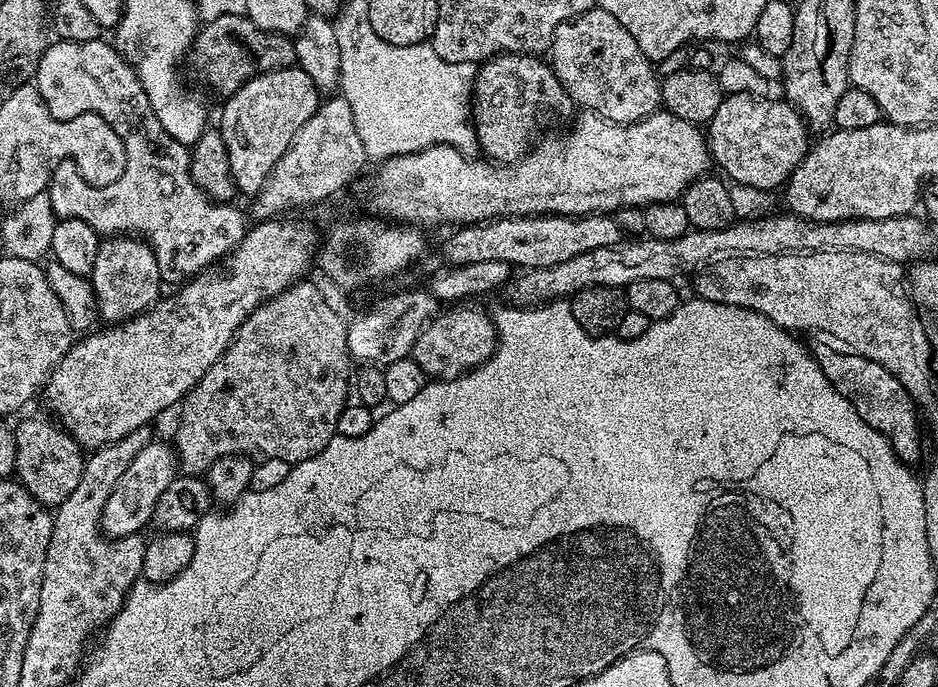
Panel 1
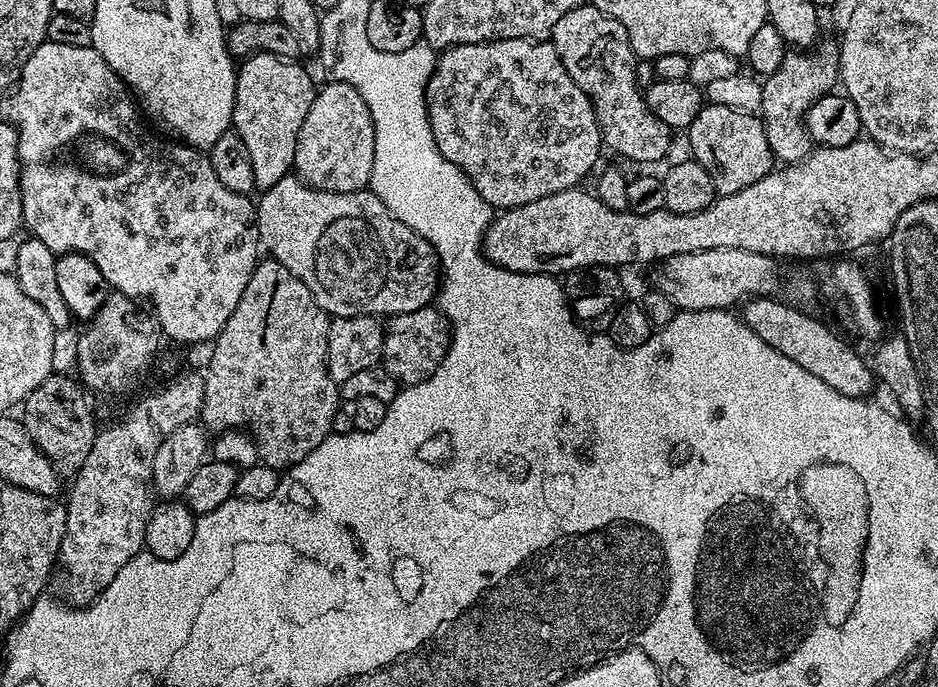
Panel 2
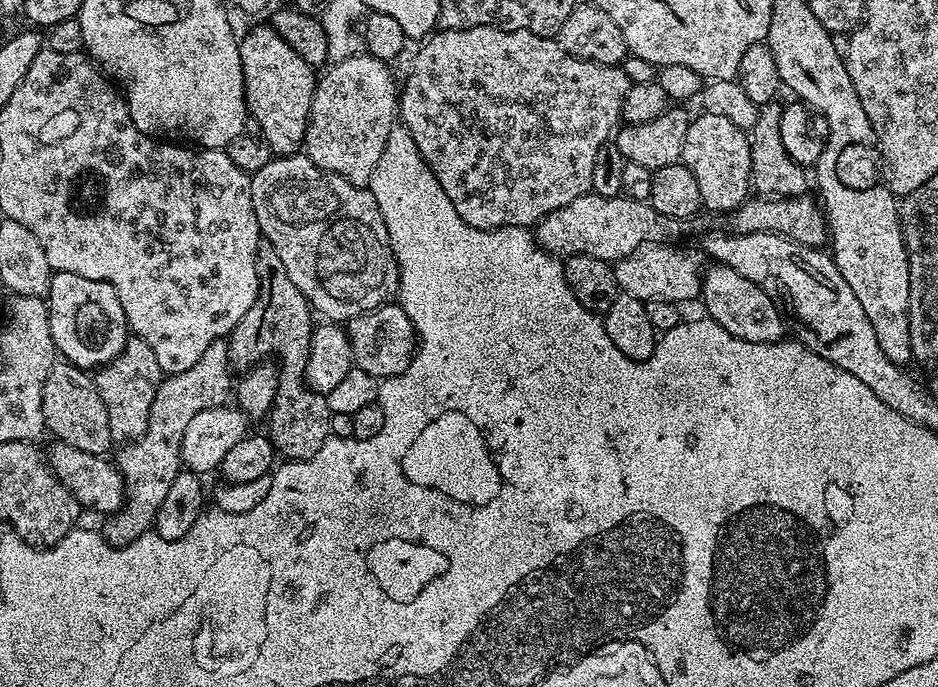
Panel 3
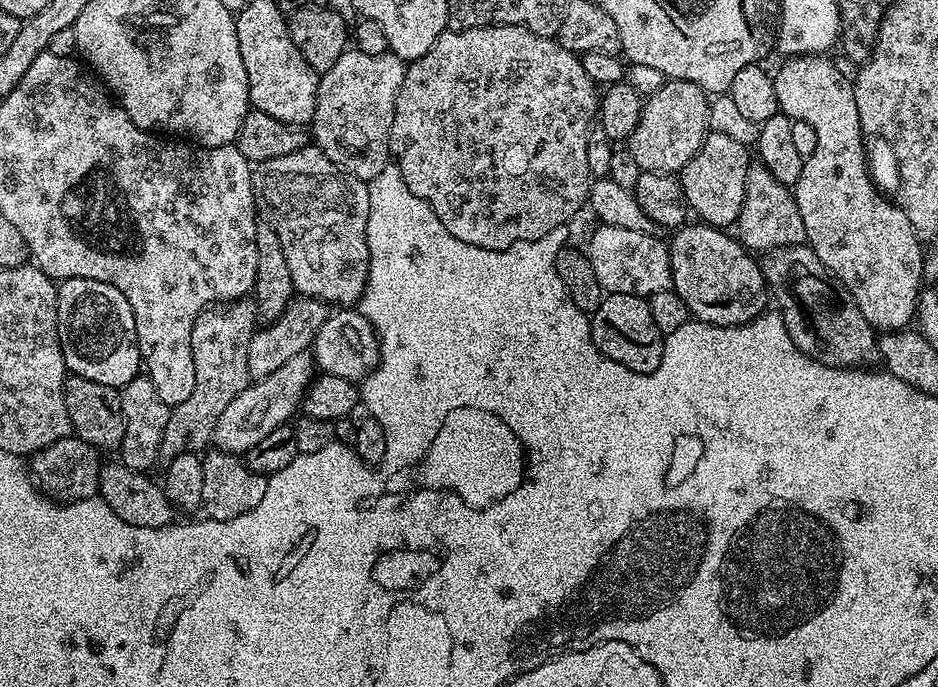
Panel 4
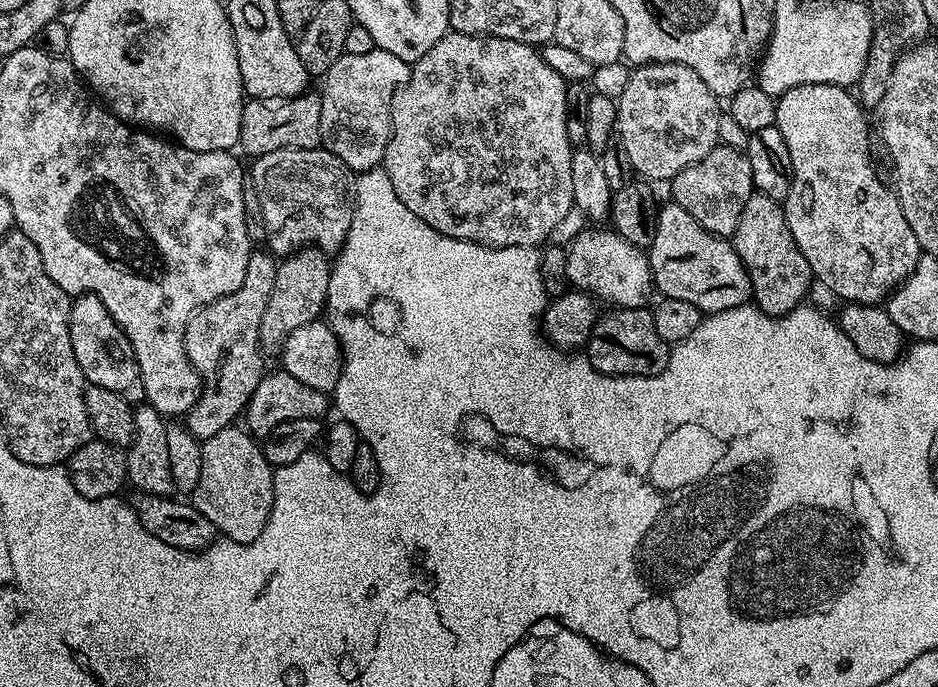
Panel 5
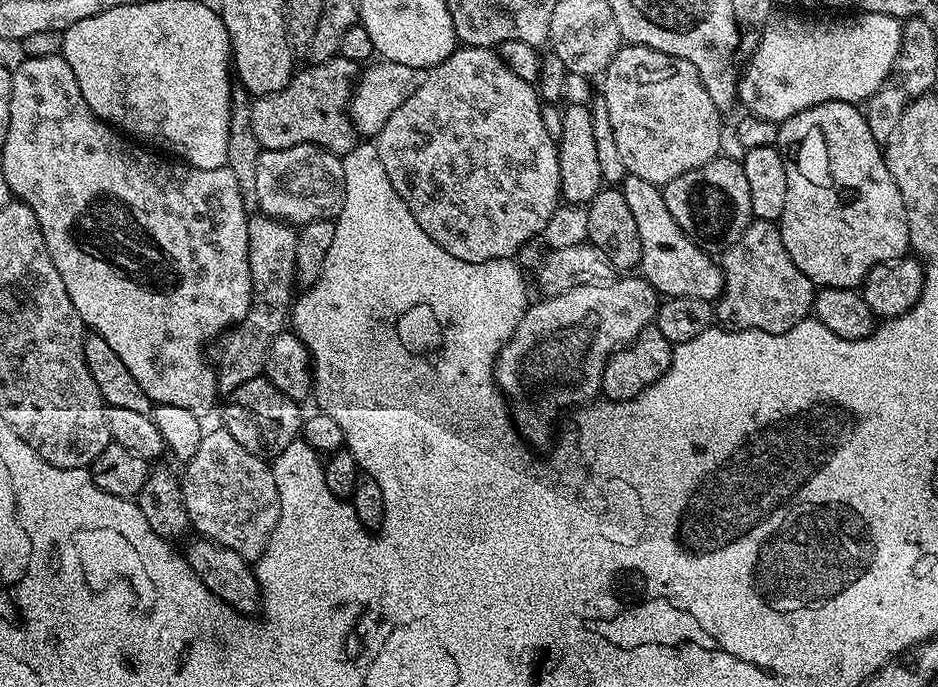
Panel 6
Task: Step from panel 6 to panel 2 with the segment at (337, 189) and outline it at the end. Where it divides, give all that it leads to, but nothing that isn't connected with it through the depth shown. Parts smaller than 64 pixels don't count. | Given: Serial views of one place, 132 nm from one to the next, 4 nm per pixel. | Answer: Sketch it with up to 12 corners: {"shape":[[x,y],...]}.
{"shape":[[299,176],[255,205],[263,251],[329,317],[437,299],[435,250],[371,190]]}

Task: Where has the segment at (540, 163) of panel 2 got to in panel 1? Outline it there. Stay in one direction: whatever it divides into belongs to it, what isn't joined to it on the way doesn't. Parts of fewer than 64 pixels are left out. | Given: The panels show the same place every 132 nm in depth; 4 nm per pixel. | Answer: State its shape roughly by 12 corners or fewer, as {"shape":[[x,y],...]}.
{"shape":[[536,54],[483,61],[470,112],[493,162],[570,101]]}

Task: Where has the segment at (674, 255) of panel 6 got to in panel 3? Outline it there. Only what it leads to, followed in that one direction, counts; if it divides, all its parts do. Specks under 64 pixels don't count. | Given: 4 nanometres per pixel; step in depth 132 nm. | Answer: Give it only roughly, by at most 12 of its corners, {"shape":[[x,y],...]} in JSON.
{"shape":[[726,264],[700,285],[707,319],[734,338],[785,339],[786,321],[763,290]]}

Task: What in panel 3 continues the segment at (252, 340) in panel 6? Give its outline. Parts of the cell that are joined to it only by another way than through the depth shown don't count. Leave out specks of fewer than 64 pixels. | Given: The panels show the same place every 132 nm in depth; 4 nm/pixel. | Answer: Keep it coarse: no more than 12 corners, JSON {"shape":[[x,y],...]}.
{"shape":[[228,345],[165,375],[146,430],[114,456],[126,503],[104,539],[123,546],[156,523],[182,470],[182,434],[234,388]]}

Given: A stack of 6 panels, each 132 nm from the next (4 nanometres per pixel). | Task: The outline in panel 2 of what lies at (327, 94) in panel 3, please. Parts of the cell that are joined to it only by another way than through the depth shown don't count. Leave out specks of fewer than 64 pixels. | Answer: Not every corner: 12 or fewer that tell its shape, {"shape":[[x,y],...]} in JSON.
{"shape":[[328,82],[298,130],[295,175],[358,192],[373,170],[362,94]]}

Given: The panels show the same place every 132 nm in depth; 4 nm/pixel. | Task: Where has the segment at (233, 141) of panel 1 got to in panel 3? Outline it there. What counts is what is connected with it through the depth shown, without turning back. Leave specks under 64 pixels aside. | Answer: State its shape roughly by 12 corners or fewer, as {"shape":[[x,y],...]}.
{"shape":[[267,23],[239,37],[273,156],[304,147],[317,73]]}

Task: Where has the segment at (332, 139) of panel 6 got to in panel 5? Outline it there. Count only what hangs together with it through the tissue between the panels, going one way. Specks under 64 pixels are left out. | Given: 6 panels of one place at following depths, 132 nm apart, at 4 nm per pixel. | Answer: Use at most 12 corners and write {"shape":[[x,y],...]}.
{"shape":[[249,99],[239,147],[255,158],[321,147],[322,102]]}

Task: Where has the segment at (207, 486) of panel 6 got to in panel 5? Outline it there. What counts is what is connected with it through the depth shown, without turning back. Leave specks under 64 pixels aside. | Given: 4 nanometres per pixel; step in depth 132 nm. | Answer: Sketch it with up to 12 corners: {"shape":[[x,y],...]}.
{"shape":[[240,426],[200,445],[190,502],[249,544],[274,506],[274,468]]}

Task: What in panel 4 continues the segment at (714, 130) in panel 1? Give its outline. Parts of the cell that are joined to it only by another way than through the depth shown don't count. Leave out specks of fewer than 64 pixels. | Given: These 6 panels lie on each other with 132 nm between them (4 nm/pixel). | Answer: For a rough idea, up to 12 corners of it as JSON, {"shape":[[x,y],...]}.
{"shape":[[709,131],[678,179],[701,221],[740,219],[749,149]]}

